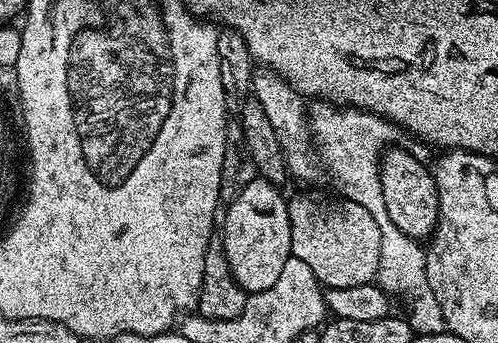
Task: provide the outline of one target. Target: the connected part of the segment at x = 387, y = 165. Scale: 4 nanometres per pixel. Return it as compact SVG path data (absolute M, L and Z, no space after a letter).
M394 145L383 154L380 189L384 193L384 206L388 208L388 217L392 217L392 225L396 225L400 233L404 233L410 239L422 241L438 226L438 186L434 184L431 168L425 163L416 161L416 157L409 150L401 151L398 145Z

